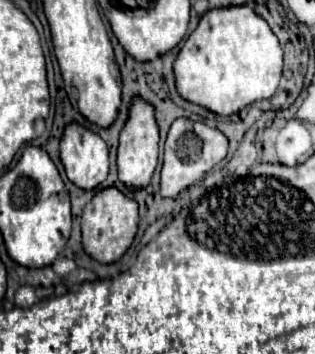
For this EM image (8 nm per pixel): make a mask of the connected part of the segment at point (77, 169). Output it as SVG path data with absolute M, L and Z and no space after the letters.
M80 123L64 127L60 159L68 179L82 189L98 187L108 175L108 147L104 139Z

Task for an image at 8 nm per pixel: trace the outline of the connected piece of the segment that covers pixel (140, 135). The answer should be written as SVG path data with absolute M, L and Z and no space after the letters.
M132 99L132 107L128 111L128 121L120 131L120 147L118 147L118 177L124 185L138 189L146 187L152 179L152 173L158 163L158 125L152 111L152 103L144 103L144 99Z

